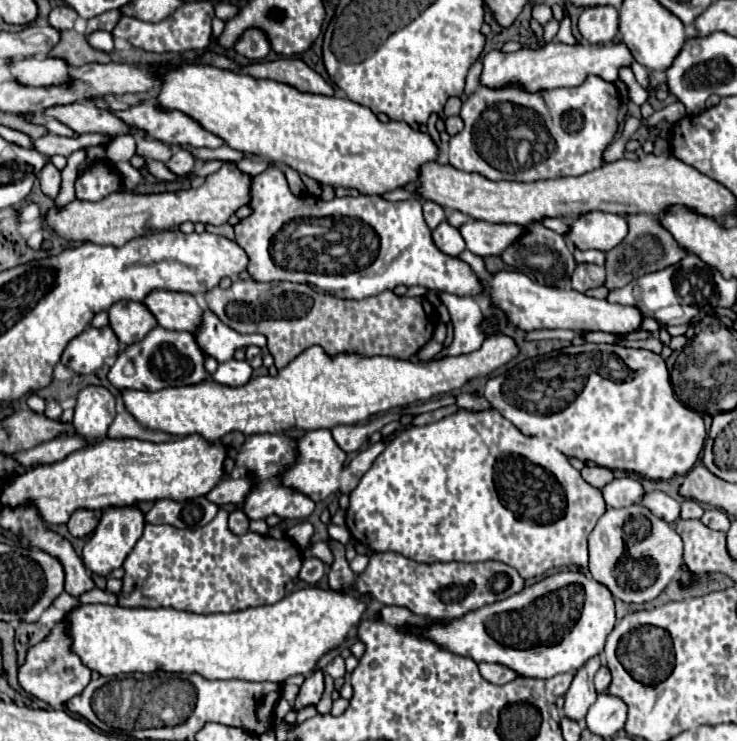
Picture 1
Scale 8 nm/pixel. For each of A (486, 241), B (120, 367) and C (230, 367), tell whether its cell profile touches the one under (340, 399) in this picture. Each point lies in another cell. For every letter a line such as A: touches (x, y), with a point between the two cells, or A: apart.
A: apart
B: touches (166, 386)
C: touches (228, 386)

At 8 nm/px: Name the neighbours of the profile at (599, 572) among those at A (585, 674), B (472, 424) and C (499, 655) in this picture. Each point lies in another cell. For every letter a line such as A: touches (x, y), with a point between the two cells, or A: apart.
A: apart
B: touches (588, 535)
C: touches (601, 584)

